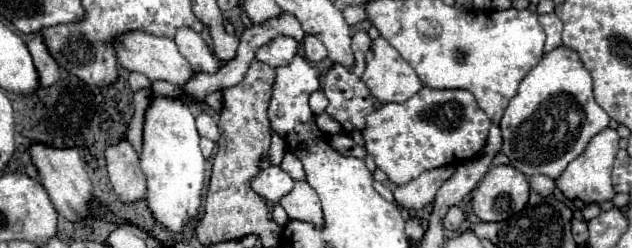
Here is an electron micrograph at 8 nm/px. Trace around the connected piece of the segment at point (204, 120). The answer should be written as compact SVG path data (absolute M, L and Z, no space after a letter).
M208 112L196 114L196 128L198 128L198 134L200 134L200 136L206 136L206 138L210 138L210 140L214 140L214 142L220 138L216 120L214 120L214 116L210 116Z

